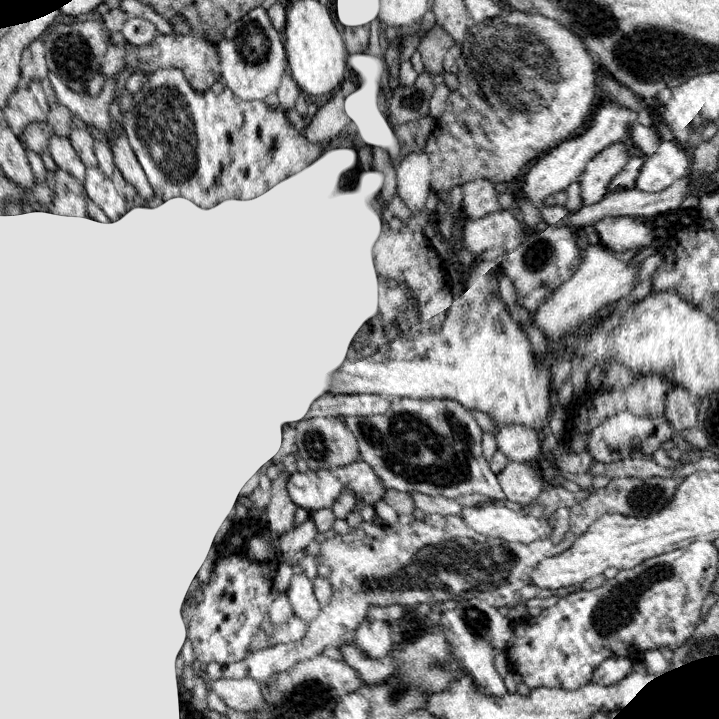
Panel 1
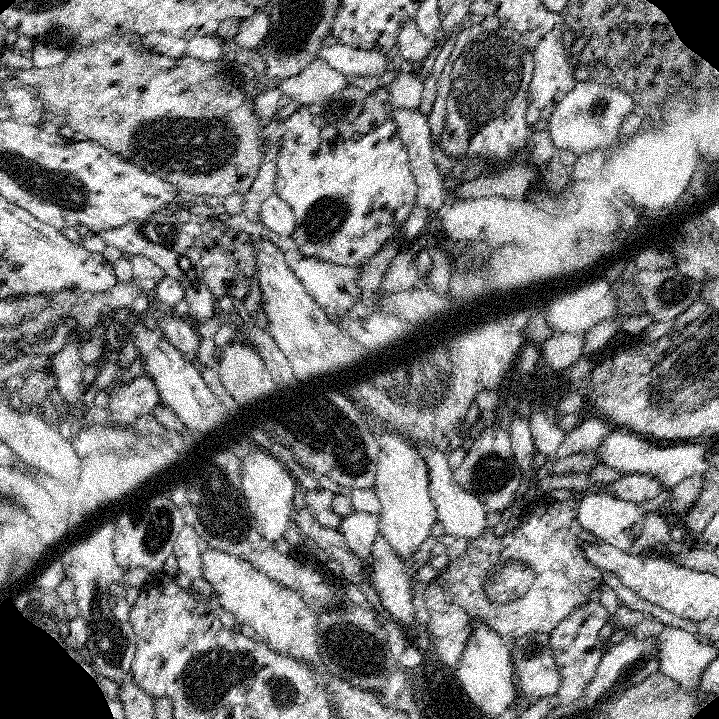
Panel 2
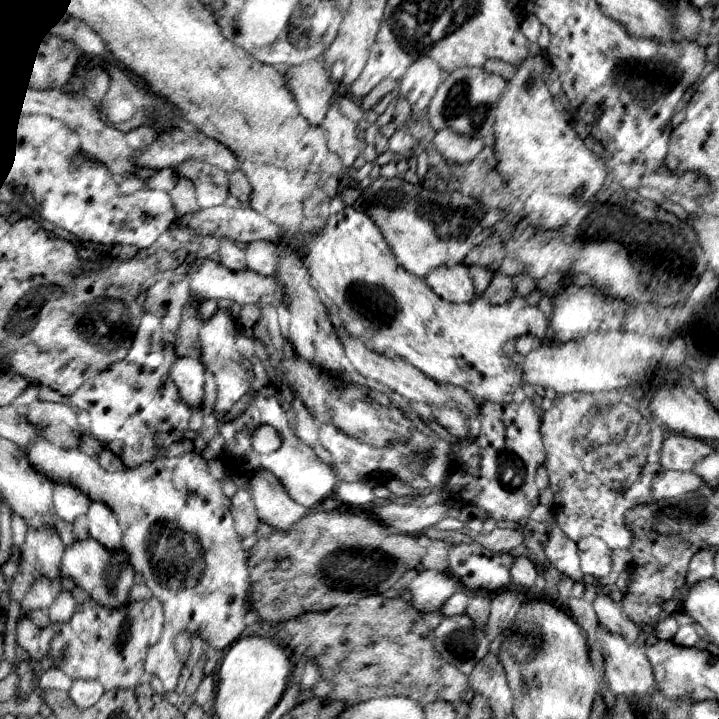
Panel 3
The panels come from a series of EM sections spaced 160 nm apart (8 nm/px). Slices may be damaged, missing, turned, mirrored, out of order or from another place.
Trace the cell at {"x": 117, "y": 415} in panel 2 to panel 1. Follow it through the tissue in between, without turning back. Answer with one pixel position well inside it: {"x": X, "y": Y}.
{"x": 280, "y": 514}

